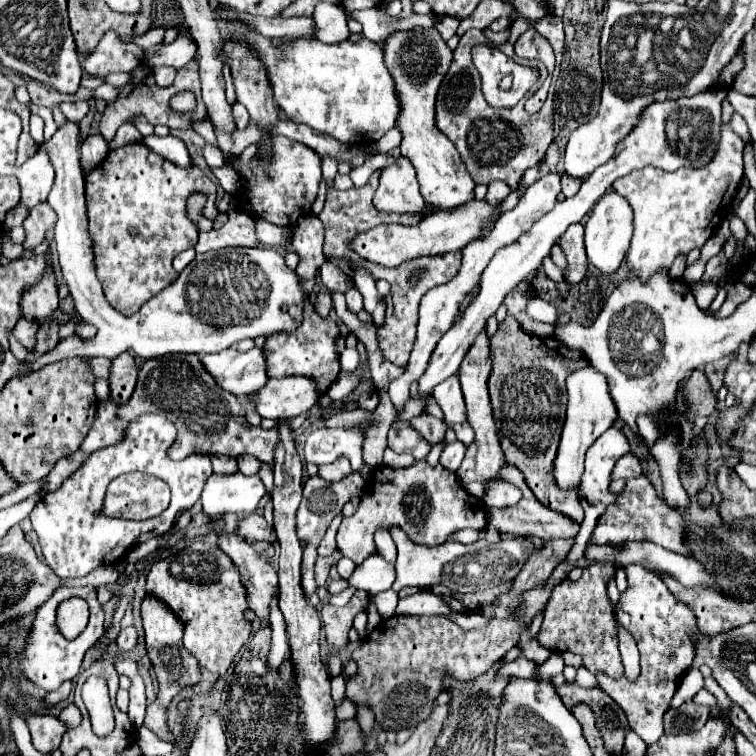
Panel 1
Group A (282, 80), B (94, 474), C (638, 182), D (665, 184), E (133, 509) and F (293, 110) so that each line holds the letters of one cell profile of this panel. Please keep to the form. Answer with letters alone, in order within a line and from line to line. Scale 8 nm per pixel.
A F
B
C D
E

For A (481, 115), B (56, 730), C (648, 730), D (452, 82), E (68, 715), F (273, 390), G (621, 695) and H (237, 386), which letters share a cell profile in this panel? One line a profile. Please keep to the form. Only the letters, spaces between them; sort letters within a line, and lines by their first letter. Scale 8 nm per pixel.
A D
B
C G
E
F
H

